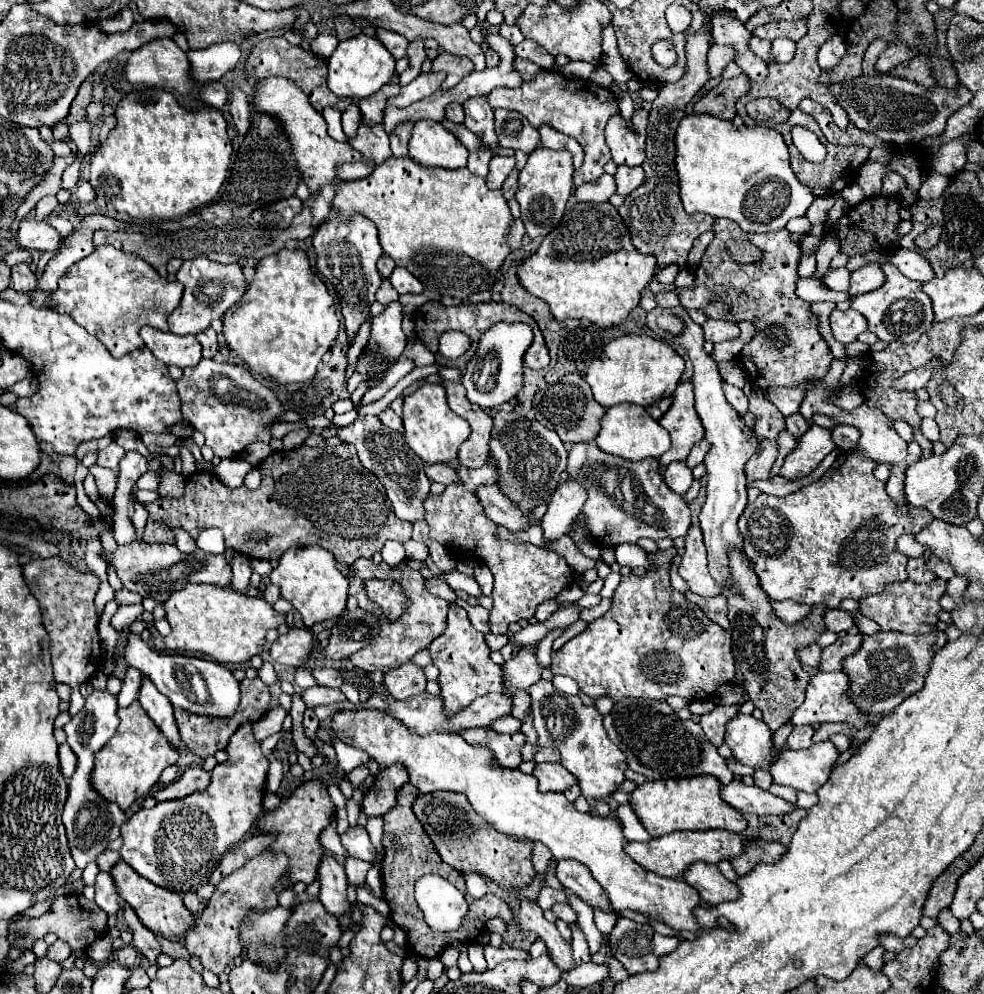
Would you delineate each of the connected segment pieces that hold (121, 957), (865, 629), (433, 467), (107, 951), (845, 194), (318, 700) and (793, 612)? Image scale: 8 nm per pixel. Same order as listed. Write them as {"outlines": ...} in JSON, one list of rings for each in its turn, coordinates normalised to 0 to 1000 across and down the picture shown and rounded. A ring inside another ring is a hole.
{"outlines":[[[[125,952],[121,958],[119,958],[119,968],[125,972],[125,974],[135,974],[137,972],[137,966],[139,966],[139,956],[135,952]]],[[[869,618],[867,624],[869,624],[869,630],[873,632],[875,638],[889,638],[889,636],[891,636],[891,628],[885,626],[883,622],[879,622],[879,620],[875,620],[875,618]]],[[[432,467],[432,477],[438,485],[448,485],[452,489],[466,485],[460,467]]],[[[105,940],[105,942],[101,942],[90,954],[88,954],[88,962],[92,964],[92,966],[97,966],[97,968],[101,968],[101,970],[105,970],[105,968],[109,968],[111,964],[113,964],[113,960],[115,960],[115,954],[113,954],[113,942],[111,940]]],[[[871,185],[859,187],[853,195],[855,195],[855,199],[859,199],[859,203],[861,203],[861,205],[865,205],[865,207],[867,207],[867,205],[873,205],[873,201],[879,197],[879,195],[877,195],[877,191],[875,191]]],[[[318,690],[314,694],[306,696],[306,702],[310,706],[312,712],[320,712],[324,708],[340,708],[340,706],[349,706],[351,698],[347,694],[338,694],[338,692],[326,692],[326,690]]],[[[796,604],[796,606],[784,606],[786,610],[786,618],[792,620],[792,624],[800,626],[800,628],[808,628],[814,626],[820,618],[824,618],[824,610],[814,610],[810,606],[804,604]]]]}

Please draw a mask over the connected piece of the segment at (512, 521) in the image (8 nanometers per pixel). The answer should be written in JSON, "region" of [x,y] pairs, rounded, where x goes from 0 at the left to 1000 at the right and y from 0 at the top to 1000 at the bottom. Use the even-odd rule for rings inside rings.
{"region":[[[505,487],[487,489],[483,499],[487,501],[487,505],[489,505],[495,521],[499,521],[499,525],[511,527],[519,535],[529,535],[529,533],[536,531],[538,517],[529,515],[525,509],[521,509],[517,505],[517,501],[507,495]]]}

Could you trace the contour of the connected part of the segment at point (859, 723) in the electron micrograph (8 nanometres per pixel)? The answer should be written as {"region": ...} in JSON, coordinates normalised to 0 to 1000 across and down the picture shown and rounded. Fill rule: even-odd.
{"region":[[[830,676],[824,680],[820,694],[818,694],[818,706],[806,716],[804,728],[806,730],[816,730],[816,728],[838,728],[838,726],[861,726],[867,728],[869,732],[877,732],[883,728],[883,724],[869,712],[869,708],[863,706],[861,702],[861,680],[857,676]]]}

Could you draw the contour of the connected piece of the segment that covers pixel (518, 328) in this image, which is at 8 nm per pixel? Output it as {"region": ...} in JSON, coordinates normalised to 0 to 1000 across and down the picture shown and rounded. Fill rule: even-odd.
{"region":[[[507,324],[499,328],[485,346],[485,354],[477,362],[471,376],[471,388],[475,392],[477,404],[489,410],[503,410],[511,404],[517,404],[532,388],[532,356],[536,354],[540,344],[542,334],[536,326]]]}

